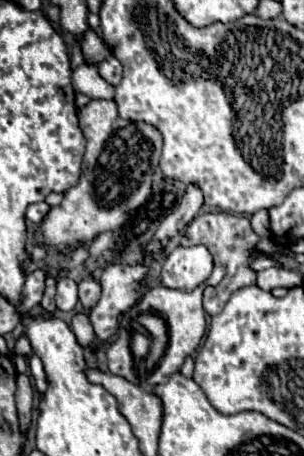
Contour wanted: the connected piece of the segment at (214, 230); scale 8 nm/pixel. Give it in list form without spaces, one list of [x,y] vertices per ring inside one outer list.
[[[205,213],[195,217],[189,227],[183,233],[181,245],[189,247],[189,245],[205,245],[209,249],[209,253],[213,255],[213,263],[215,265],[223,265],[225,277],[221,279],[221,283],[217,287],[203,287],[203,309],[209,315],[217,315],[223,305],[227,303],[227,299],[231,297],[233,291],[253,285],[257,279],[257,273],[249,267],[249,263],[255,261],[255,253],[257,253],[257,243],[259,243],[259,235],[255,235],[255,231],[249,225],[249,219],[245,215],[233,215],[233,213]]]

